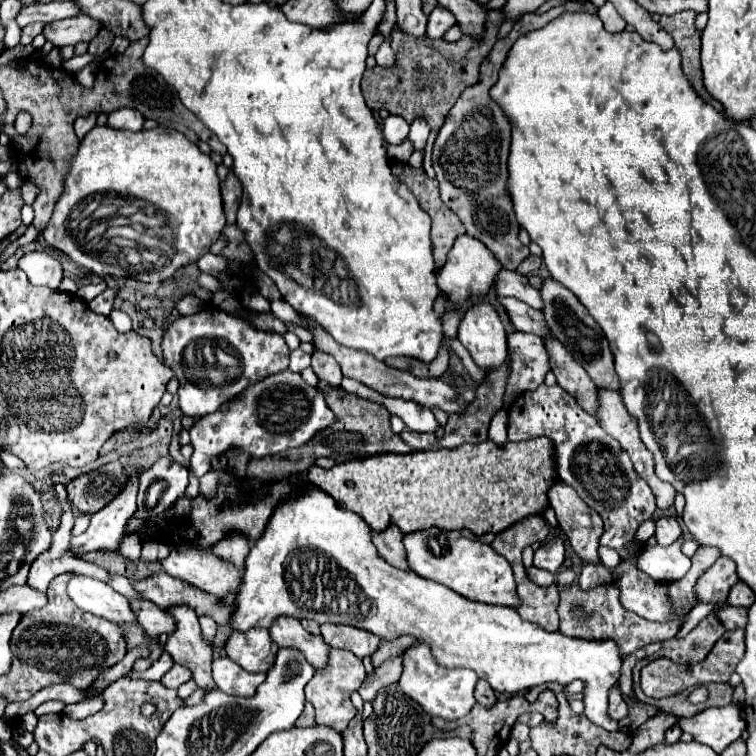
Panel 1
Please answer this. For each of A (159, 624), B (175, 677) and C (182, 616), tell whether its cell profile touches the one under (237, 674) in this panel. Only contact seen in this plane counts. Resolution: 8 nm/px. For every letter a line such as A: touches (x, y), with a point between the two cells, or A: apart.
A: apart
B: apart
C: touches (212, 675)

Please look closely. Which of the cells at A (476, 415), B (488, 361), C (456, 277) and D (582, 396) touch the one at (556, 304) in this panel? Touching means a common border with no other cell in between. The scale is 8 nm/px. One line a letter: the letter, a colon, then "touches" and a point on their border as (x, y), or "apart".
A: apart
B: apart
C: apart
D: touches (574, 359)

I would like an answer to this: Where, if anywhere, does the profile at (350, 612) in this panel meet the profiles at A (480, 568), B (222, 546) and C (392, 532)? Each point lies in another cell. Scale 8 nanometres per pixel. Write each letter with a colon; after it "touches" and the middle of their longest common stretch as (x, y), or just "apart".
A: touches (458, 593)
B: touches (245, 559)
C: touches (383, 558)

